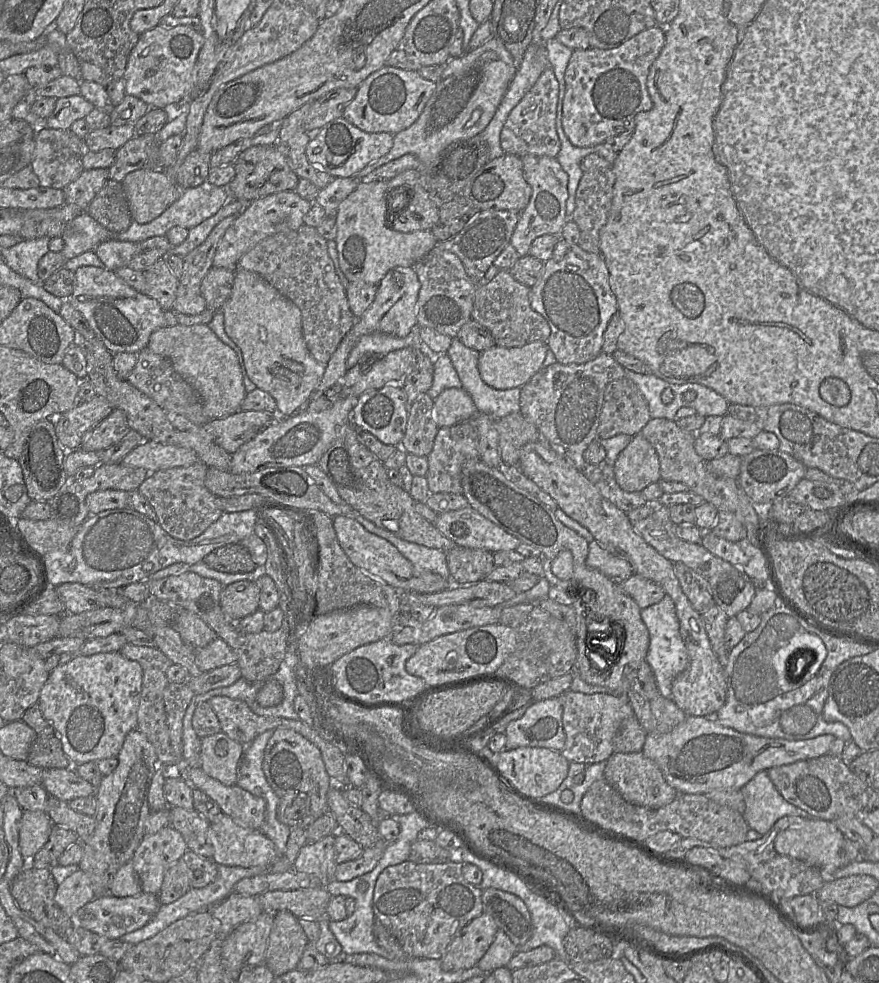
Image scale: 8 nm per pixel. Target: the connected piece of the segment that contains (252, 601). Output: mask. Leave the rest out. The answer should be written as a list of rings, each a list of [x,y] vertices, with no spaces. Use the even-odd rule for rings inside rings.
[[[242,580],[224,587],[220,604],[231,620],[238,622],[259,609],[260,588],[255,580]]]

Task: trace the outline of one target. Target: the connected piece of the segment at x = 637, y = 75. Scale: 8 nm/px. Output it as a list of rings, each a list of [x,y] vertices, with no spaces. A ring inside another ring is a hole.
[[[656,25],[616,48],[589,47],[573,51],[565,72],[562,124],[574,146],[595,146],[623,132],[633,132],[636,115],[653,107],[647,78],[664,44],[665,27]]]

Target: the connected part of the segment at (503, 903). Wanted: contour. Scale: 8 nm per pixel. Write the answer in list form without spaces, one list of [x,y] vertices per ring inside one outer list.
[[[496,888],[484,889],[481,894],[483,911],[495,920],[510,940],[520,947],[531,937],[533,925],[530,912],[518,896]]]

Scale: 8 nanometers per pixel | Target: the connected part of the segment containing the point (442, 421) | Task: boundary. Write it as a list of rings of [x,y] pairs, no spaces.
[[[462,387],[446,389],[434,401],[433,416],[438,427],[466,422],[477,413],[471,396]]]

